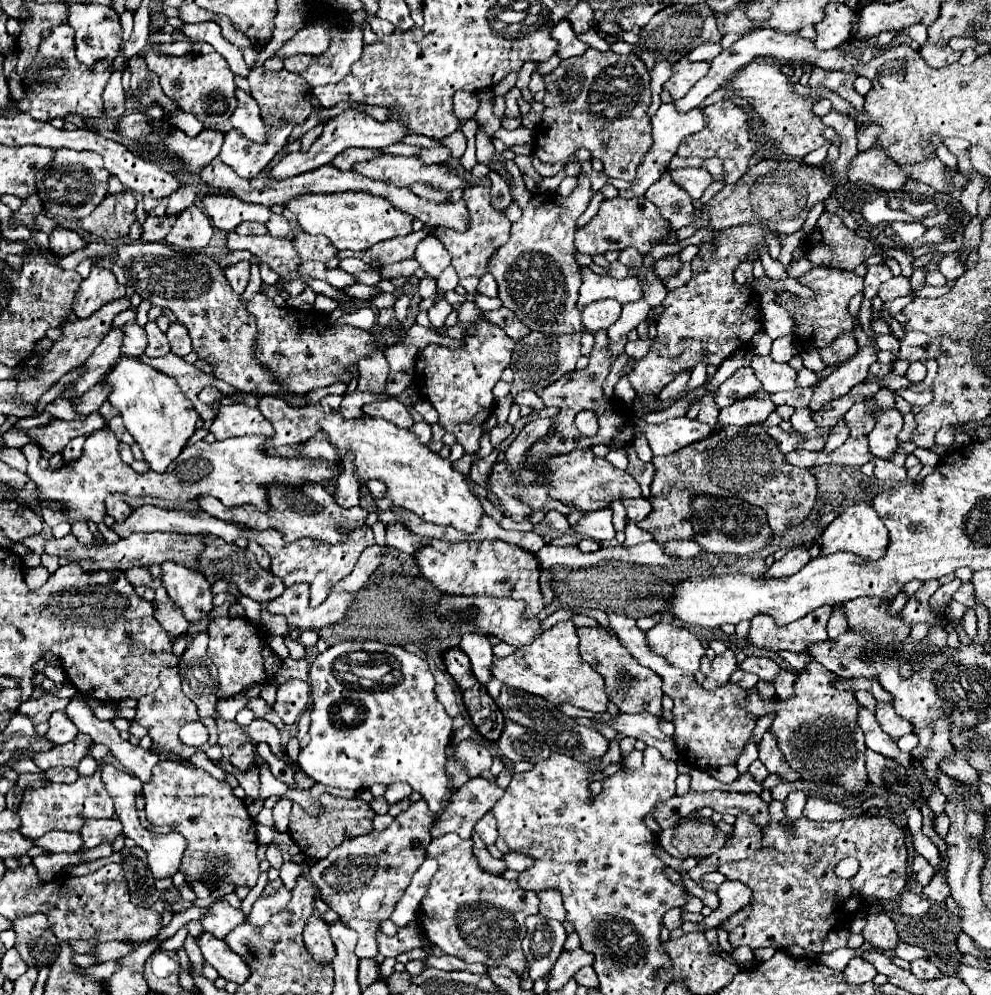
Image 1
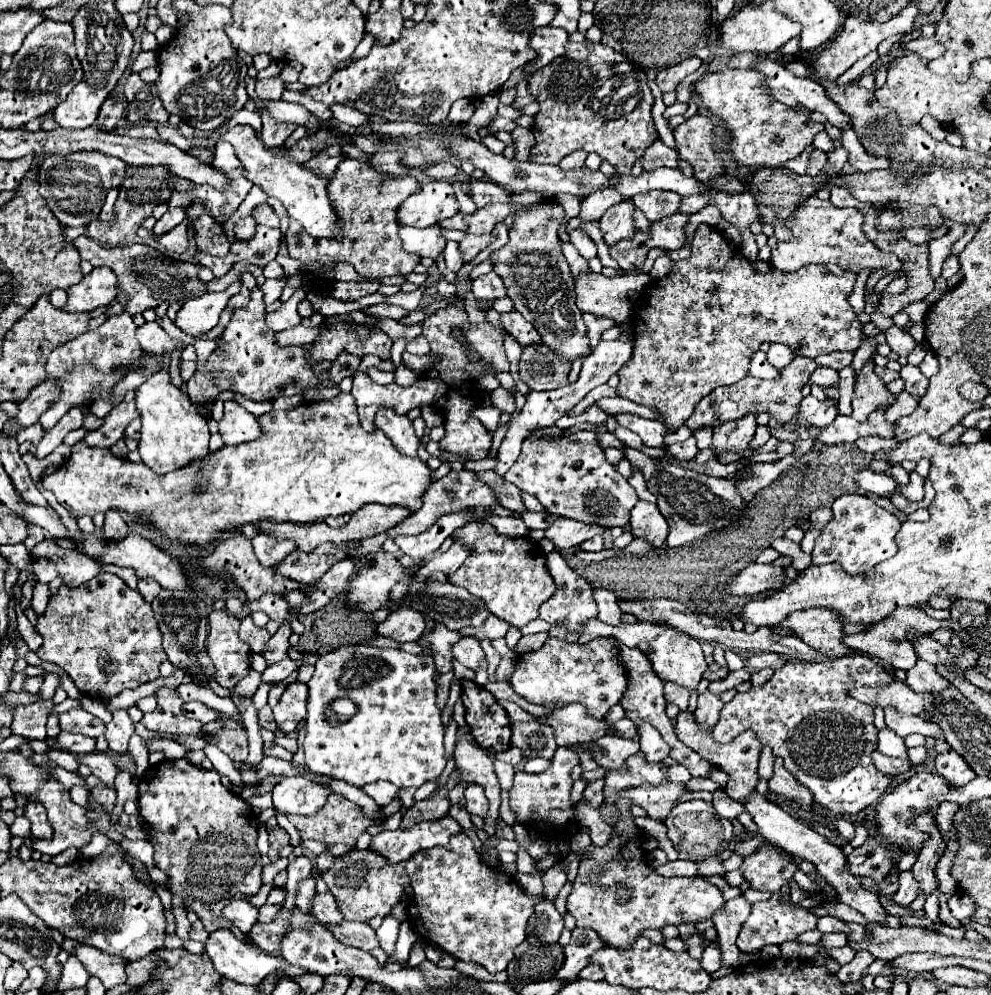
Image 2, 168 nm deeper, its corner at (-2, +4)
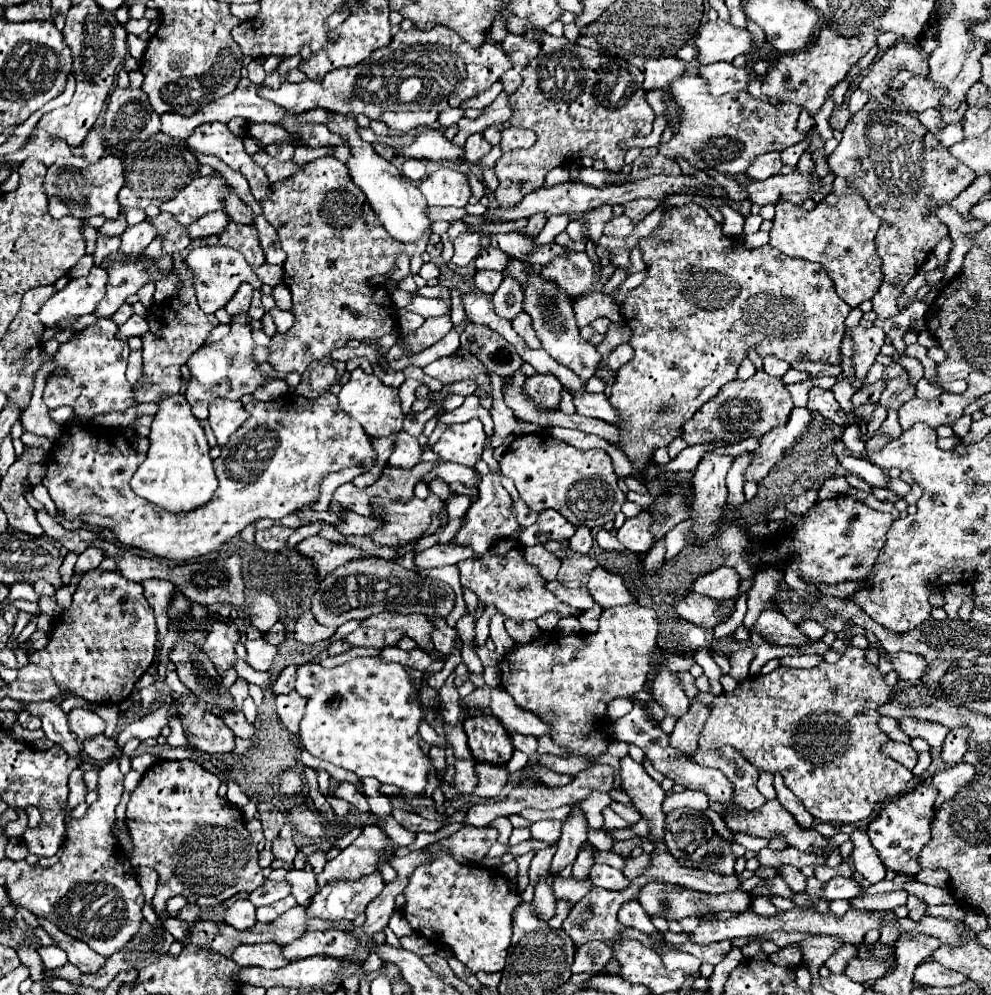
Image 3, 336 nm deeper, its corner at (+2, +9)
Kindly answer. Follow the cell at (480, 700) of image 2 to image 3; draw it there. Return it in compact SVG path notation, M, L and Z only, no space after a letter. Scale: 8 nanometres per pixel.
M493 714L469 716L463 722L463 730L467 734L469 750L477 762L495 762L505 764L513 754L511 736L507 730L493 718Z

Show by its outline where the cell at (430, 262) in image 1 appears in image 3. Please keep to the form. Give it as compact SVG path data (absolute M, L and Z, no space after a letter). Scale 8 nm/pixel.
M337 114L331 122L327 122L329 130L333 130L335 134L339 134L345 144L351 148L353 158L347 162L349 174L353 178L353 182L363 190L363 194L367 196L371 208L375 210L377 218L381 220L381 224L385 226L385 230L397 240L397 242L417 242L423 234L433 234L431 232L431 224L433 220L427 216L427 202L425 196L419 192L419 188L403 176L403 172L393 166L391 162L387 162L385 158L381 158L371 144L363 142L357 134L357 122L355 118L347 118L343 114Z

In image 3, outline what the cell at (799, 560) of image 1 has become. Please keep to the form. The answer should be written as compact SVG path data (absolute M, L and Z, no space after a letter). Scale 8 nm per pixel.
M721 566L693 582L693 592L711 596L715 600L731 600L737 598L741 586L741 576L727 566Z

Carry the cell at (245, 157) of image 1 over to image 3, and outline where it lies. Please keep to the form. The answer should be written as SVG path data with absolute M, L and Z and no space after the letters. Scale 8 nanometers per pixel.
M215 172L205 178L195 178L175 198L163 202L161 210L171 212L181 224L191 224L209 212L225 210L225 198L233 192L225 176Z

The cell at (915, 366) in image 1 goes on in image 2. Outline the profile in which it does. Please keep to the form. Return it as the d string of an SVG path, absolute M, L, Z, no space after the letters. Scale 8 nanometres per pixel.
M905 365L901 367L899 371L899 377L903 379L905 383L905 391L909 391L915 399L921 399L927 391L927 385L929 385L929 379L919 371L919 367L913 367L913 365Z

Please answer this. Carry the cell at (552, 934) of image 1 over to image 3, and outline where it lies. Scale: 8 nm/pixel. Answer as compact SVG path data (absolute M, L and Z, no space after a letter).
M549 872L549 878L541 880L537 886L535 886L535 896L533 896L533 908L535 908L535 914L537 918L549 922L555 914L555 898L553 898L553 892L551 892L551 886L549 886L549 880L551 880L551 872Z

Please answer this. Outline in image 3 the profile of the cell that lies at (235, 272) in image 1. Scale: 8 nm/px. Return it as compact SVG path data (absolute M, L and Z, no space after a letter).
M243 282L243 284L239 286L237 294L231 298L231 302L225 306L227 314L233 316L233 314L237 314L237 312L249 310L249 306L251 306L251 294L253 294L253 288L251 288L247 282Z

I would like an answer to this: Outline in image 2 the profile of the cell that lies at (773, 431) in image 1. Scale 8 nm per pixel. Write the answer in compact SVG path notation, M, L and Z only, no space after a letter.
M619 413L619 415L613 415L613 417L615 417L615 421L621 427L627 427L633 433L637 433L641 437L641 441L643 441L645 447L663 445L665 437L669 435L669 431L665 431L665 425L661 425L659 421L643 419L639 415L631 415L631 413Z

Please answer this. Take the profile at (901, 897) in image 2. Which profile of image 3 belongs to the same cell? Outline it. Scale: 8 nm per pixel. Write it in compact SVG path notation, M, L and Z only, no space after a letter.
M893 890L893 892L875 894L875 896L857 896L851 900L853 908L859 908L859 910L893 910L895 906L901 906L905 902L907 902L905 890Z

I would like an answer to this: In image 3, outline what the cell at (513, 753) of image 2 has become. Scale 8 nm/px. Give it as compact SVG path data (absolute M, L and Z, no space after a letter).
M515 750L513 756L511 756L511 760L505 764L505 768L509 772L517 772L517 770L523 770L527 766L527 762L529 762L529 756L525 756L521 750Z

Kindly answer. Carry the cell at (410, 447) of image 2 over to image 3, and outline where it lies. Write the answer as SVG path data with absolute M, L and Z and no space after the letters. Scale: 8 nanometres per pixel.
M403 430L397 432L393 452L391 452L391 458L389 458L389 466L399 466L399 468L409 470L415 464L419 464L419 458L421 458L421 446L419 446L417 438L403 432Z

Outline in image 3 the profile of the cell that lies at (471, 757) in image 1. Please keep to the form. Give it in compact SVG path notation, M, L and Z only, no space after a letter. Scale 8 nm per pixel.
M381 872L359 878L357 882L329 882L329 886L323 886L307 906L309 918L353 920L357 914L365 912L377 894L381 894L383 884Z

